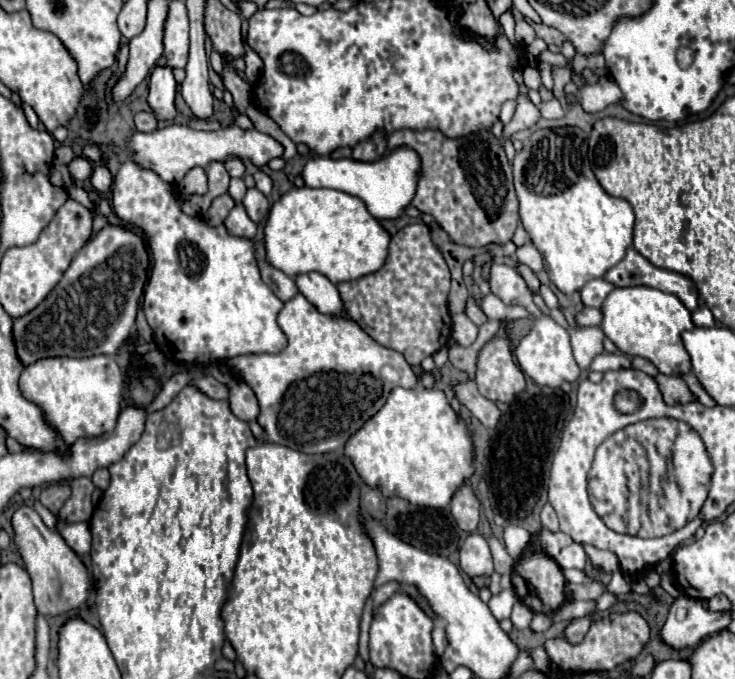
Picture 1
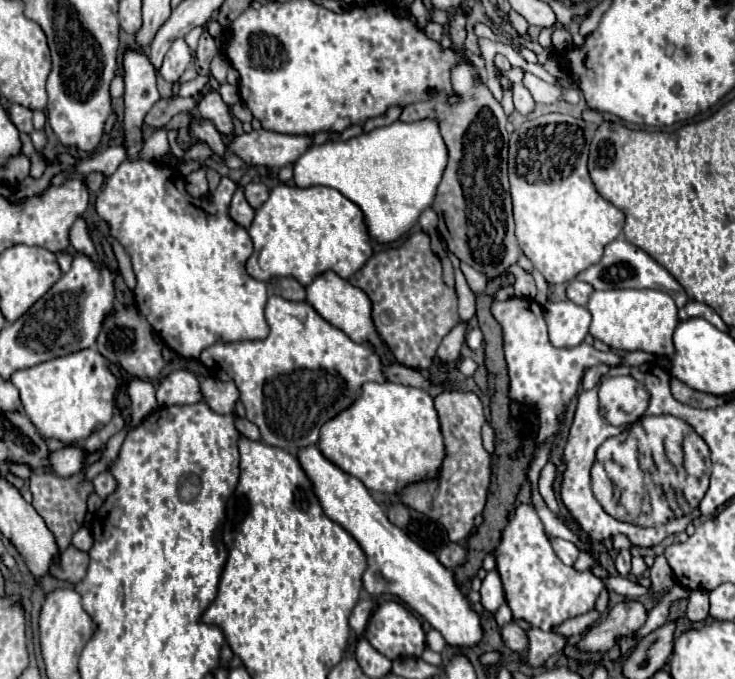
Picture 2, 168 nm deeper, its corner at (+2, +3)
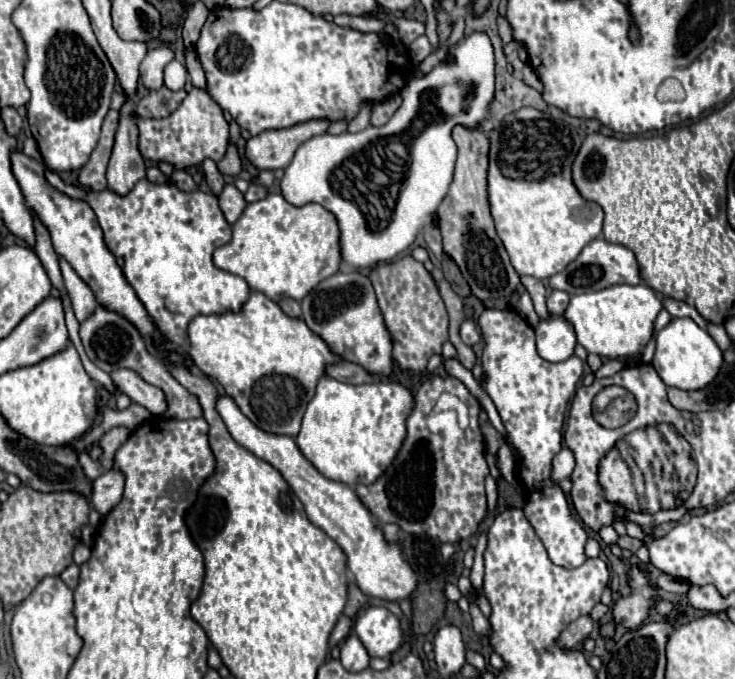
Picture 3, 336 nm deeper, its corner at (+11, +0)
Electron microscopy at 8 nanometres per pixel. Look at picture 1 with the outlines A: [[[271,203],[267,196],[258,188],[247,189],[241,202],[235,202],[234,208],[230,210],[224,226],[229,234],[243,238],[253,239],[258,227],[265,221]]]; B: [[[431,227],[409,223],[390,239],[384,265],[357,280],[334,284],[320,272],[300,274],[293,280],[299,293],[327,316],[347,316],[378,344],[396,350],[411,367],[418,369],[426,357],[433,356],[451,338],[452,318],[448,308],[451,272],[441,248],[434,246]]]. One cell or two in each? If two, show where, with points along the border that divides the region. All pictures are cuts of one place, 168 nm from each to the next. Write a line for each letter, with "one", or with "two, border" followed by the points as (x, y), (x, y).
A: two, border (241, 201), (247, 215), (259, 226)
B: two, border (337, 284), (337, 290), (345, 307), (346, 315)

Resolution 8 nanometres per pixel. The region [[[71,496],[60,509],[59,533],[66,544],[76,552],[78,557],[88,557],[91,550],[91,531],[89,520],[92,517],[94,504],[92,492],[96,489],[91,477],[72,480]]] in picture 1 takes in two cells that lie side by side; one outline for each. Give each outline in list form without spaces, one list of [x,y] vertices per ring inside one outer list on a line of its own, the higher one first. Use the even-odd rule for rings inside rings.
[[[81,477],[72,480],[71,496],[60,509],[59,524],[75,522],[87,522],[92,517],[94,504],[92,504],[92,492],[96,489],[91,477]]]
[[[75,522],[59,524],[59,533],[66,541],[66,544],[76,552],[78,557],[88,557],[91,550],[91,531],[89,523]]]

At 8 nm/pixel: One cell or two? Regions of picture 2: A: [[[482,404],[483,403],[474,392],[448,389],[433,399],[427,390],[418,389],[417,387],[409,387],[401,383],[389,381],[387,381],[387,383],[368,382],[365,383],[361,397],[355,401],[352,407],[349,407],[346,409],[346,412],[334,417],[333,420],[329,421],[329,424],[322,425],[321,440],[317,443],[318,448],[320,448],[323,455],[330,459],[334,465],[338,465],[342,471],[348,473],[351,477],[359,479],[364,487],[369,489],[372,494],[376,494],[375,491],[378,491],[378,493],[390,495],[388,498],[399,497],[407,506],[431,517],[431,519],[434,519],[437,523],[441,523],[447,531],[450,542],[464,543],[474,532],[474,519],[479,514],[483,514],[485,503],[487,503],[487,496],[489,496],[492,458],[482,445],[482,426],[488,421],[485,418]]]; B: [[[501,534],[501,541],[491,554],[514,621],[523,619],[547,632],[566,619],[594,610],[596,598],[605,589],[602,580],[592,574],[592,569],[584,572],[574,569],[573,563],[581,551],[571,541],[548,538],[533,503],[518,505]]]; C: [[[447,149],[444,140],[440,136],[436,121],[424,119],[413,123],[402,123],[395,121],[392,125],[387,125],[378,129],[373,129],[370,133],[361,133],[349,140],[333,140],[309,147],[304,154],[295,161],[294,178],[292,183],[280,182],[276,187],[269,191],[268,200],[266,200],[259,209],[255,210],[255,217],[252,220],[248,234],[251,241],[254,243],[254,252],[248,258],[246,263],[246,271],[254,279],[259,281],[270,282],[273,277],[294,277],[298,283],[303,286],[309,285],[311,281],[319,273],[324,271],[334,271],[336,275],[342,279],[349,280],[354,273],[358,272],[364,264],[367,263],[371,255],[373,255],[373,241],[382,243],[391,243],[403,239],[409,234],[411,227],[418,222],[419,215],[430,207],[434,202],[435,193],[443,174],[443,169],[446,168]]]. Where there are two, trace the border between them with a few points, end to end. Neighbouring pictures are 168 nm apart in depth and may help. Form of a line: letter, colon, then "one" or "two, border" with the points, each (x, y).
A: two, border (434, 399), (446, 454), (432, 479), (413, 482), (398, 496)
B: two, border (551, 538), (550, 543), (555, 554), (564, 563), (572, 566)
C: two, border (292, 183), (303, 187), (324, 185), (339, 190), (361, 210), (367, 232), (374, 240)

